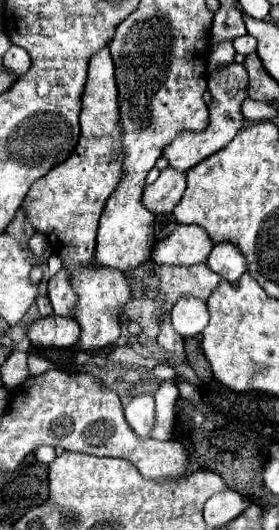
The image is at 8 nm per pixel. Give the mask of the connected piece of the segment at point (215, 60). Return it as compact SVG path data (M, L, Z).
M225 41L225 43L221 43L221 45L211 47L211 55L209 55L209 71L215 69L215 67L233 63L233 57L235 57L235 49L233 49L231 41Z

